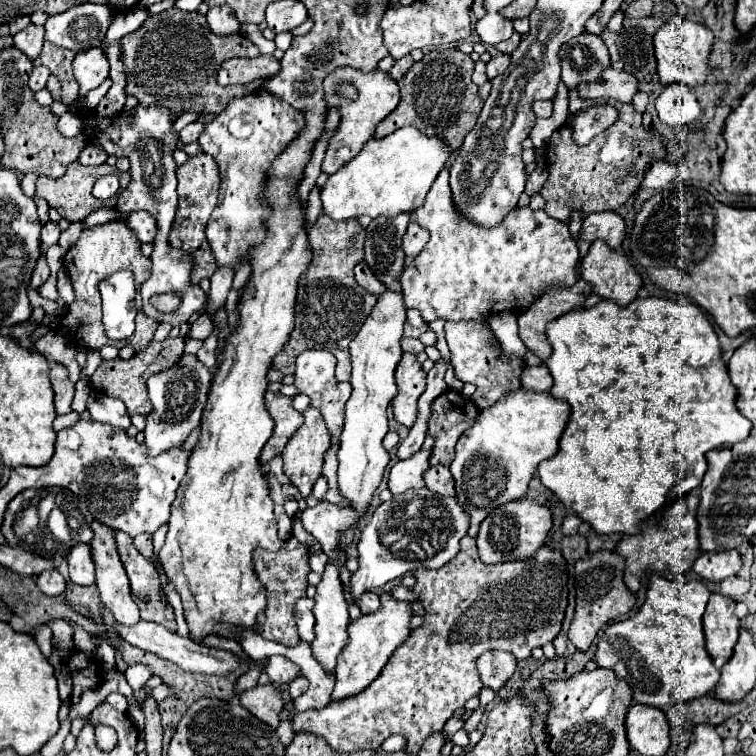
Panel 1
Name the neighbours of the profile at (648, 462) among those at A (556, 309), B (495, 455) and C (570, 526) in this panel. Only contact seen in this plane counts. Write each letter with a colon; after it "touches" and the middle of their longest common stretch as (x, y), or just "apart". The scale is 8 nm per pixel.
A: touches (546, 333)
B: touches (562, 431)
C: touches (577, 515)

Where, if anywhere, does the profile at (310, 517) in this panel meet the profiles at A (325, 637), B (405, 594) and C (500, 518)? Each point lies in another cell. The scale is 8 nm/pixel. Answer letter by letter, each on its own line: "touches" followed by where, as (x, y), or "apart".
A: touches (334, 562)
B: apart
C: apart

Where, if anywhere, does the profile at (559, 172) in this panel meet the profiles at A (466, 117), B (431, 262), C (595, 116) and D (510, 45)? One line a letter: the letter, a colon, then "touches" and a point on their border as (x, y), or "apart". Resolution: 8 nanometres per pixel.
A: apart
B: touches (554, 218)
C: touches (593, 136)
D: apart

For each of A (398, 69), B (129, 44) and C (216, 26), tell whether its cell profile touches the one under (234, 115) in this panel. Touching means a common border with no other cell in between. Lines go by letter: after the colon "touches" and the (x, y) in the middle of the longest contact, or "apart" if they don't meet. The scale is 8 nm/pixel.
A: apart
B: touches (237, 97)
C: apart

